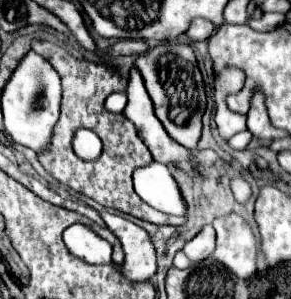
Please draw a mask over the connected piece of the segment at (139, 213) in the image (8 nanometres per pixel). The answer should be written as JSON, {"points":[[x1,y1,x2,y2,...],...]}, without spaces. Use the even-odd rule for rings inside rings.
{"points":[[34,39,31,48,36,53,47,58,53,69,59,73,61,83,63,83,63,101,61,101,60,117,57,125,53,127,53,137,43,153,38,154,38,159,42,166,59,182,68,184,74,190,91,197,93,201,101,203,103,207,113,207,117,211,123,211,127,215,133,215,137,219,155,223,155,225,181,225,185,217,173,217,165,215,157,209,151,209,141,197,133,191,131,183,131,173,137,167,149,165,153,161,149,149,145,143,137,137,135,127,127,117,121,113,109,113,103,103,107,95,115,91,125,91,127,89,127,77,119,77,119,73,113,67,105,67,93,61,79,61,71,57,65,49,60,46],[77,127,89,127,99,135,103,141,103,153,95,161,81,161,73,149,71,149,71,139]]}

